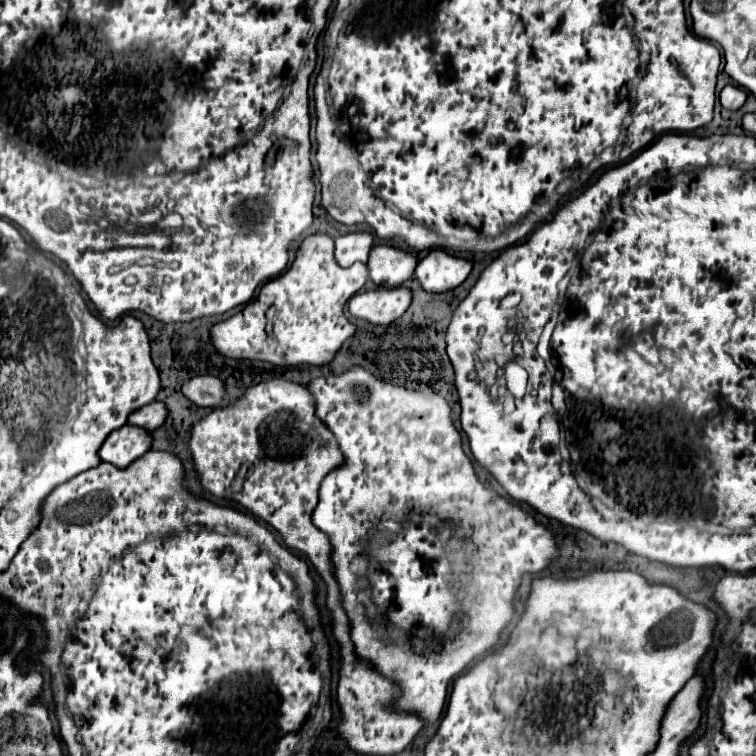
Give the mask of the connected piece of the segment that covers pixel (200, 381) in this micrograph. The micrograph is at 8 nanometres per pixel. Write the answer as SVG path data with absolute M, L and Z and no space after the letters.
M195 376L181 386L181 392L197 406L217 406L223 398L223 382L215 376Z

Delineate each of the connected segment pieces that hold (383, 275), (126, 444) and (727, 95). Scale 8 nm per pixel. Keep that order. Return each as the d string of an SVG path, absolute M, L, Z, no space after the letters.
M385 244L373 246L369 254L369 262L367 262L369 280L375 286L383 286L383 288L401 286L405 280L413 276L415 266L417 266L415 256Z
M121 426L109 434L109 438L99 448L99 458L113 466L125 468L151 448L151 436L147 430L137 426Z
M727 84L721 94L719 94L719 100L721 100L721 106L723 108L729 108L729 110L737 110L743 106L745 102L745 92L739 88L739 86L733 86L733 84Z

